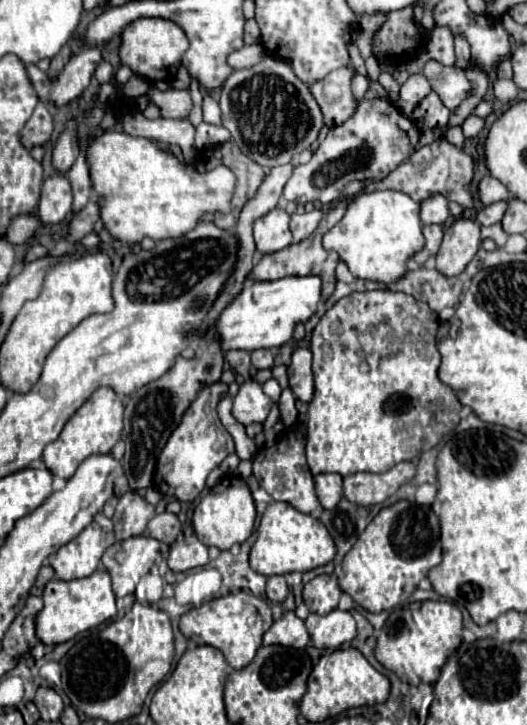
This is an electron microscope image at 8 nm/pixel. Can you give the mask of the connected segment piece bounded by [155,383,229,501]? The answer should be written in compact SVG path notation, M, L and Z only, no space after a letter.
M215 383L199 393L195 403L187 409L187 415L183 415L183 423L171 433L171 439L167 441L163 453L157 461L157 475L155 475L155 487L179 501L193 501L199 497L199 493L205 489L207 475L219 467L219 463L227 457L227 451L215 451L213 445L221 431L225 431L217 417L217 401L227 395L225 383Z

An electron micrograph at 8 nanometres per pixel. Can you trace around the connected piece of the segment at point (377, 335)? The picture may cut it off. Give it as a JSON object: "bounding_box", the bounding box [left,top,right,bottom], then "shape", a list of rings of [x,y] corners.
{"bounding_box":[307,291,461,475],"shape":[[[363,291],[363,293],[351,293],[343,299],[339,299],[317,323],[311,337],[311,351],[313,351],[313,375],[315,375],[315,395],[309,403],[307,411],[307,465],[313,475],[319,473],[339,473],[339,475],[351,475],[357,471],[369,471],[369,473],[385,473],[393,465],[401,461],[411,461],[413,457],[421,455],[423,451],[435,447],[443,435],[453,431],[459,423],[459,411],[461,403],[451,387],[439,381],[437,369],[441,363],[441,355],[437,351],[437,329],[439,329],[439,317],[433,309],[427,307],[427,303],[413,299],[411,295],[393,293],[393,291]]]}

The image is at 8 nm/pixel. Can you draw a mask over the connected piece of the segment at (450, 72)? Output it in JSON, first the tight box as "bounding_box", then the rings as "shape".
{"bounding_box":[425,61,471,109],"shape":[[[429,61],[425,65],[425,77],[447,109],[455,109],[471,91],[471,83],[459,67],[443,67],[437,61]]]}

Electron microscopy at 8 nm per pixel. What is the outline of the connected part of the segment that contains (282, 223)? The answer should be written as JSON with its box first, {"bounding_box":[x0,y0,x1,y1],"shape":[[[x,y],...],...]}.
{"bounding_box":[255,209,291,253],"shape":[[[271,209],[267,215],[255,221],[255,243],[257,249],[263,253],[275,253],[287,245],[291,245],[291,231],[289,231],[289,213],[285,209]]]}

